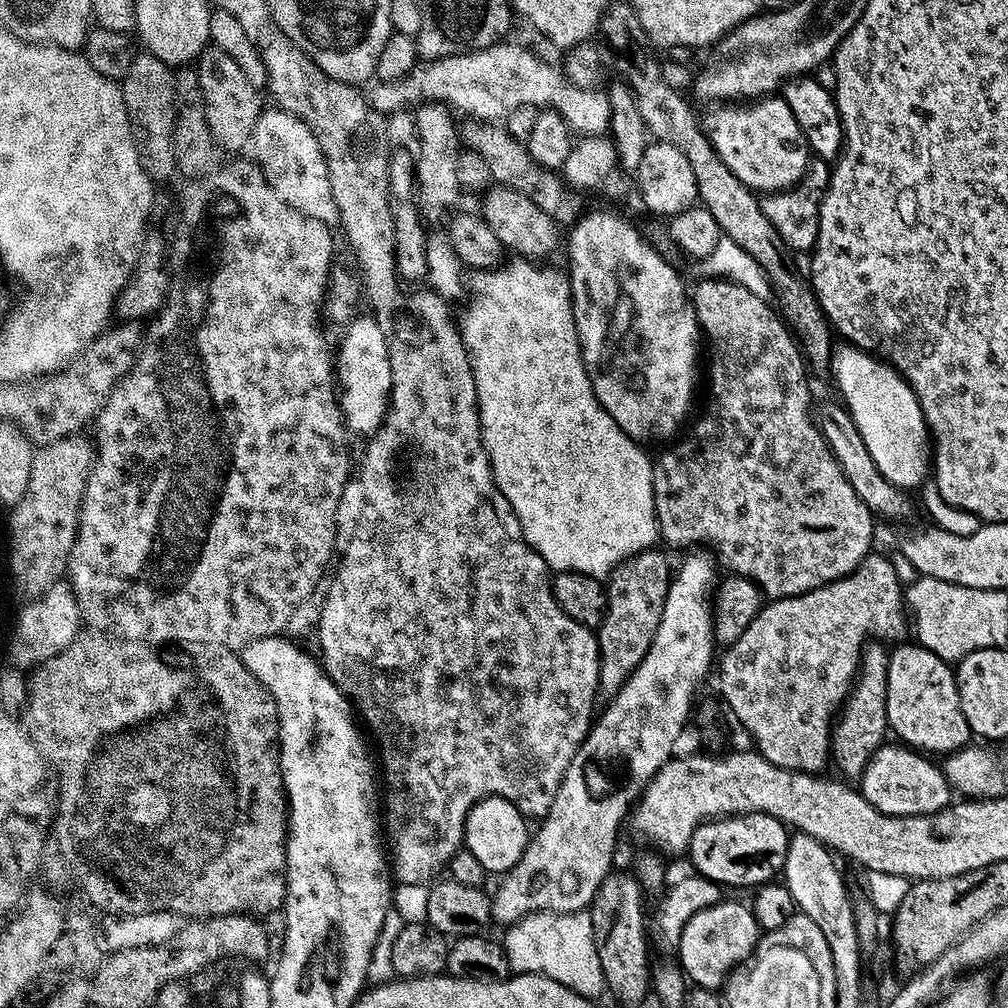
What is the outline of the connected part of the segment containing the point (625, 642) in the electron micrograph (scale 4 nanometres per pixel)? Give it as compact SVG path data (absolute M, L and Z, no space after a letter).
M657 550L640 552L612 569L606 580L607 612L598 629L600 641L600 692L615 694L629 674L646 657L659 628L672 579L672 566Z

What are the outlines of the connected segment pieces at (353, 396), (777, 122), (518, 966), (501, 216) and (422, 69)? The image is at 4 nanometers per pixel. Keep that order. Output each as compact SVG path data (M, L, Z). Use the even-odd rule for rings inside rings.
M353 319L344 332L340 352L338 348L338 399L345 425L349 429L361 428L365 434L371 434L379 430L385 414L388 413L388 394L392 391L392 375L384 331L377 326L375 319L367 319Z
M771 94L755 102L741 104L728 102L711 110L713 112L702 116L704 132L718 152L718 158L734 170L747 188L767 194L783 192L799 182L808 169L810 149L783 95Z
M536 912L511 925L502 943L513 973L545 976L580 996L605 995L604 975L594 946L594 926L590 914L583 912Z
M492 186L483 193L484 209L482 215L486 226L498 234L498 242L512 254L520 258L527 258L533 262L544 262L547 256L552 256L556 251L561 251L562 236L560 240L561 225L557 224L546 210L541 210L534 201L513 188Z
M501 42L461 56L442 56L431 62L417 63L412 73L402 80L386 80L371 85L370 103L379 112L391 114L407 104L445 102L465 117L485 122L500 122L510 110L523 104L543 109L551 106L581 137L598 136L609 131L611 108L607 91L572 85L559 67L551 68L520 44Z

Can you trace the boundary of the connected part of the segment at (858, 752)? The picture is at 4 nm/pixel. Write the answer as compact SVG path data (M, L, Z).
M871 641L865 645L860 657L860 671L857 672L848 693L848 698L844 701L832 725L830 756L834 764L840 767L841 773L839 772L839 775L845 781L859 781L860 777L864 775L870 758L880 748L881 744L885 743L886 737L889 735L890 729L886 718L886 678L888 677L889 655L887 647L879 641Z

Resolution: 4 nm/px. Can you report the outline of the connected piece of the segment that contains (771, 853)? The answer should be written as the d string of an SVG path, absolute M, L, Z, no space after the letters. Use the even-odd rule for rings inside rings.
M750 812L747 816L729 816L717 818L700 824L688 843L687 855L692 856L692 864L699 875L710 878L716 884L732 888L755 889L761 884L769 883L772 876L784 867L786 850L788 849L789 829L778 818L768 816L764 812Z

